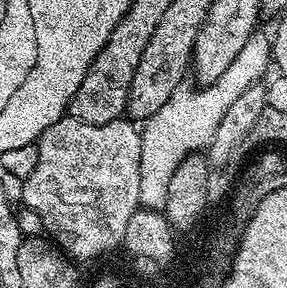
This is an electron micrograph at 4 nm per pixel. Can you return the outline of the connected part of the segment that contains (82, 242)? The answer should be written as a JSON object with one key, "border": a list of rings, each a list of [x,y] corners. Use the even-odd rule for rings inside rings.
{"border":[[[65,115],[59,123],[51,125],[35,144],[38,147],[38,167],[34,167],[34,171],[24,178],[22,201],[27,208],[38,211],[44,233],[76,263],[92,261],[111,249],[119,250],[124,244],[130,215],[141,208],[138,191],[138,163],[142,159],[140,129],[128,119],[95,125]],[[112,149],[128,149],[128,169],[124,165],[117,169],[112,166]]]}

